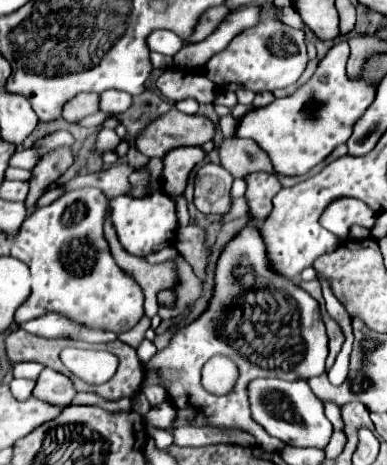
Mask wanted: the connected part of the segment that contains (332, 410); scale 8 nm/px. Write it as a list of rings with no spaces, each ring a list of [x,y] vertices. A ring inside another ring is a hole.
[[[323,402],[326,417],[333,425],[335,431],[342,431],[344,423],[341,417],[340,408],[334,402]]]

